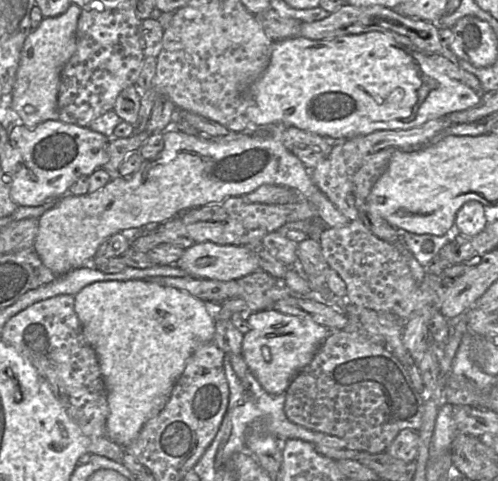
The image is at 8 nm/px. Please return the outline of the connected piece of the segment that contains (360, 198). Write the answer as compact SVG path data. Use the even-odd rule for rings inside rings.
M386 148L365 156L361 167L354 176L354 196L358 209L361 204L366 203L366 198L373 185L385 172L395 149L398 148Z

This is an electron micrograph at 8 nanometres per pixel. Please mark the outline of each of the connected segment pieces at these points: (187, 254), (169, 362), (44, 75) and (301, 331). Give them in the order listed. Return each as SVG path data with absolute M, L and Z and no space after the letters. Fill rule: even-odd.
M195 243L187 248L175 265L198 279L237 280L260 270L255 253L247 245Z
M145 279L94 282L75 295L74 309L83 335L97 355L106 386L109 408L106 436L125 448L137 438L144 425L163 410L195 349L214 341L214 312L208 303L187 292Z
M71 3L68 10L63 14L44 17L39 26L30 32L24 42L12 92L12 107L19 115L20 123L29 128L34 128L47 120L59 120L58 92L62 70L77 49L77 27L81 13L82 8Z
M274 309L253 312L248 325L242 356L262 388L272 395L286 392L295 375L312 361L330 333L328 328L310 318L284 314Z

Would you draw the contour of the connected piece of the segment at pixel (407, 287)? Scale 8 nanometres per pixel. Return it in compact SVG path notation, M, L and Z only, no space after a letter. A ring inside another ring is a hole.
M362 220L349 221L346 226L339 228L325 229L319 242L328 265L346 283L346 300L349 303L392 313L402 319L408 319L416 310L421 289L406 257L394 244L374 235Z

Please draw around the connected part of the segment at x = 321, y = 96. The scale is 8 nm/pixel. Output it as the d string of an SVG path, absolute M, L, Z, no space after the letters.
M380 31L343 35L324 40L313 40L302 36L294 36L275 41L269 66L262 76L253 84L251 94L253 104L247 108L246 114L253 125L284 124L286 126L294 126L302 130L316 133L330 139L349 139L356 136L368 135L378 130L411 129L421 126L429 120L447 118L447 116L454 112L470 109L478 105L481 100L481 93L474 91L459 80L451 78L437 63L434 62L433 59L398 43L391 36Z

